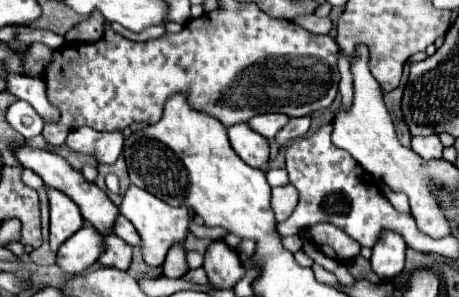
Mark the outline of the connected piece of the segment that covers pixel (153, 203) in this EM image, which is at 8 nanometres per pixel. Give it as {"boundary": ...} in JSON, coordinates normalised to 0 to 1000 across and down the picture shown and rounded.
{"boundary":[[[281,626],[281,640],[268,653],[268,680],[264,680],[264,721],[290,747],[294,774],[307,795],[307,842],[312,842],[312,875],[325,902],[351,902],[359,882],[359,862],[368,848],[368,835],[377,835],[381,822],[399,822],[412,781],[412,714],[403,694],[368,694],[355,673],[329,660],[325,646],[298,633],[298,626]]]}

